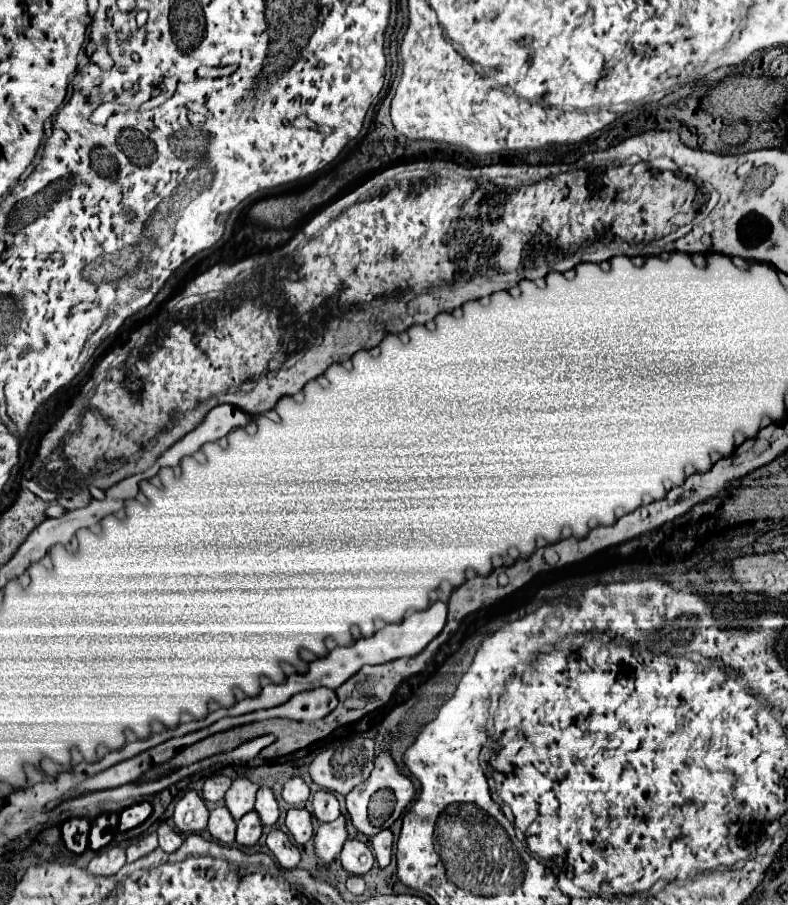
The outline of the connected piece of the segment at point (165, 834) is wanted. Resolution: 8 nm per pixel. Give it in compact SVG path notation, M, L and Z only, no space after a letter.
M166 822L160 824L156 832L158 832L160 848L162 848L164 852L174 852L176 848L180 848L180 844L182 844L182 836L180 836L176 830L172 830Z

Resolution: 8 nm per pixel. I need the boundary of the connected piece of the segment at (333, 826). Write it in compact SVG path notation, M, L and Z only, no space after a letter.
M340 814L336 820L320 824L320 828L314 834L318 866L328 866L330 862L334 862L346 842L346 838L348 838L346 816Z

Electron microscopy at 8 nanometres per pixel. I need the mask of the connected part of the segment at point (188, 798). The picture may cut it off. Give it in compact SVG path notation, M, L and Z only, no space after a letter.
M188 790L174 808L174 824L182 832L200 832L208 822L208 808L196 790Z

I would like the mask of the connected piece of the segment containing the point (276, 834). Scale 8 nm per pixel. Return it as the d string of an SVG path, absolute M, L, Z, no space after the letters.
M272 830L272 832L268 834L268 838L266 838L266 844L268 844L270 852L274 854L276 862L278 862L282 868L290 870L290 868L296 868L296 866L298 866L298 862L300 862L300 852L298 852L298 848L290 842L290 838L288 838L282 830Z

